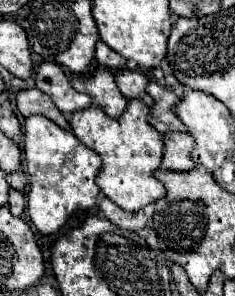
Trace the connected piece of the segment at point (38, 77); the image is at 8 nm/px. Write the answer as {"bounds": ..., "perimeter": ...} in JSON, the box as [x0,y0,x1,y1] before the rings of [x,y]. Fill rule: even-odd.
{"bounds":[35,62,93,116],"perimeter":[[[53,62],[39,64],[39,68],[35,72],[35,86],[39,90],[43,90],[65,116],[69,116],[75,110],[89,108],[93,102],[89,94],[77,92],[71,86],[69,78],[63,74],[61,66],[53,64]]]}

